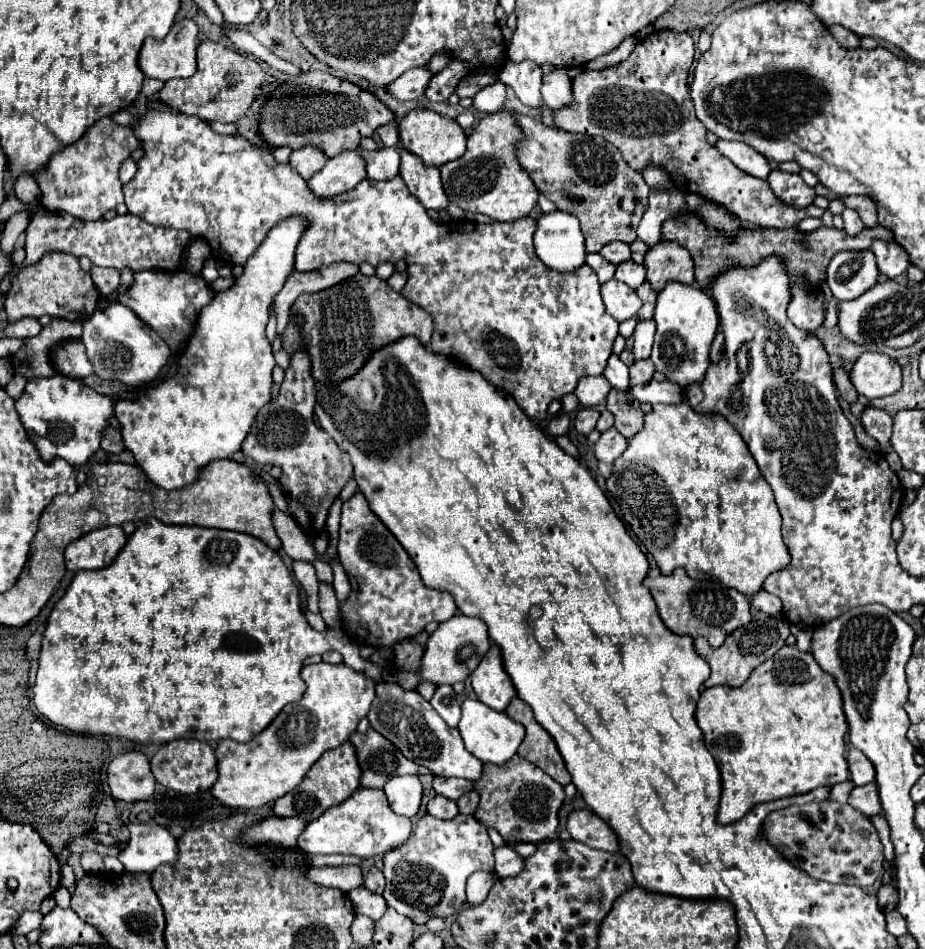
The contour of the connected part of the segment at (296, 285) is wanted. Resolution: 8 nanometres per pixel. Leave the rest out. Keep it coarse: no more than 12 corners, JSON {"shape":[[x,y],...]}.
{"shape":[[351,262],[329,264],[311,272],[293,272],[275,298],[277,334],[273,352],[281,334],[291,304],[359,272]]}

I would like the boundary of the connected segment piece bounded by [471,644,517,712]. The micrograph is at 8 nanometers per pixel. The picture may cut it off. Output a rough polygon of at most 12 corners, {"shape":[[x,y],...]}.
{"shape":[[489,648],[471,686],[497,712],[517,696],[501,650]]}

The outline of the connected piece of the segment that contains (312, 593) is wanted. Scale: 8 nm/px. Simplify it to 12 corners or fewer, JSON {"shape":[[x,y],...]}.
{"shape":[[293,562],[295,578],[307,594],[307,608],[317,606],[317,574],[309,562]]}

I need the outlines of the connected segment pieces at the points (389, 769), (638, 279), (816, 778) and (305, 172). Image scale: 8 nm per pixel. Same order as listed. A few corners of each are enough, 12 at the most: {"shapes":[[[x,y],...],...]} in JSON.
{"shapes":[[[379,732],[349,736],[363,788],[391,776],[427,774]],[[633,260],[617,266],[615,278],[631,288],[645,282],[645,266]],[[783,646],[695,718],[719,824],[849,780],[835,680]],[[315,146],[299,148],[289,164],[305,180],[325,166],[327,154]]]}

